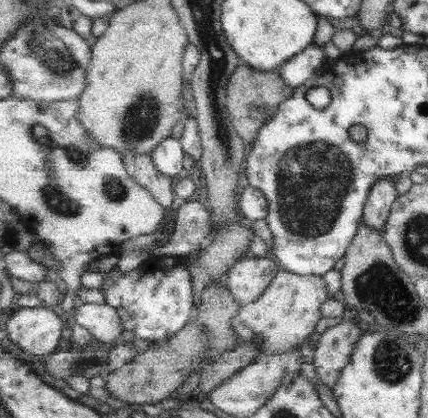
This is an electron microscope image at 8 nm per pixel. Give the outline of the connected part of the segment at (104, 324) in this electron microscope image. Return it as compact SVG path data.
M78 302L72 311L78 324L92 333L95 342L112 347L122 342L125 325L117 307L108 303Z

